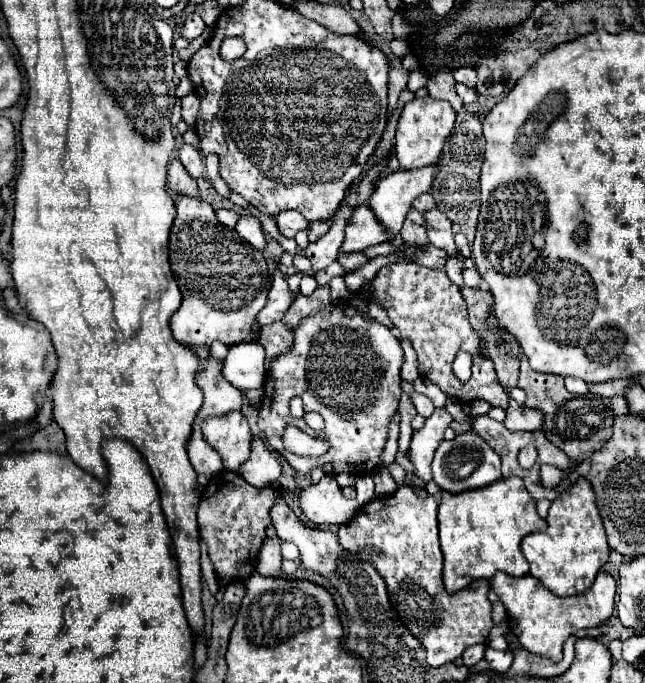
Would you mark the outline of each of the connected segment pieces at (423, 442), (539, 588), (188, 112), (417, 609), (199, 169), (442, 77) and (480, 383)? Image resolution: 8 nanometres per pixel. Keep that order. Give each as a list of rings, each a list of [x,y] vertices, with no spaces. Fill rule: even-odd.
[[[435,409],[435,413],[425,421],[425,427],[413,433],[409,447],[411,463],[415,465],[415,475],[421,477],[425,483],[431,481],[431,461],[451,421],[453,417],[445,409]]]
[[[599,571],[593,585],[571,597],[557,597],[547,587],[531,575],[511,577],[507,573],[495,573],[491,579],[491,589],[503,601],[507,609],[507,621],[521,647],[535,655],[547,655],[551,661],[559,661],[563,657],[561,649],[567,637],[583,627],[599,627],[613,615],[613,599],[615,599],[615,579],[607,571]]]
[[[189,93],[181,99],[181,103],[183,103],[183,121],[187,125],[193,125],[195,117],[197,117],[197,111],[199,111],[199,97]]]
[[[401,485],[393,495],[365,503],[353,521],[339,527],[339,545],[377,569],[387,585],[391,605],[403,625],[425,647],[431,667],[455,661],[471,645],[487,643],[493,627],[487,599],[489,581],[479,579],[453,595],[445,591],[441,579],[443,555],[437,535],[437,499],[433,495],[419,499],[409,485]],[[367,547],[375,547],[377,553],[365,555],[363,549]]]
[[[181,145],[179,147],[179,161],[185,165],[185,169],[189,171],[189,175],[193,179],[199,179],[205,171],[205,163],[201,159],[201,153],[193,145]]]
[[[443,71],[443,73],[437,73],[435,77],[431,77],[427,83],[427,91],[429,91],[429,97],[433,97],[433,99],[449,101],[451,107],[455,109],[455,113],[459,113],[463,109],[461,99],[455,97],[455,81],[451,77],[451,71]]]
[[[395,263],[387,269],[381,267],[375,279],[369,281],[367,293],[369,299],[377,301],[389,313],[389,319],[393,321],[395,329],[399,329],[399,335],[411,339],[419,359],[421,377],[437,383],[443,393],[451,395],[457,401],[485,399],[493,407],[507,409],[509,397],[497,381],[493,363],[489,359],[481,359],[481,339],[469,325],[461,291],[455,283],[449,281],[445,269],[433,271],[417,263]],[[461,349],[473,355],[473,375],[467,383],[461,383],[451,371],[451,363]]]

